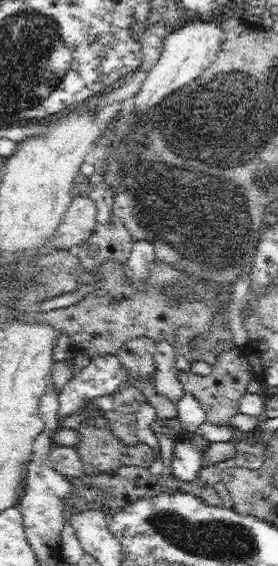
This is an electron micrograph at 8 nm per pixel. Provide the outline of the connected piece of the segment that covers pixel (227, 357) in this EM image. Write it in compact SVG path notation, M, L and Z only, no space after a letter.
M236 346L227 351L222 351L217 356L215 365L212 365L211 368L212 372L206 376L201 376L191 370L179 371L179 382L187 394L191 394L200 402L210 424L225 427L229 424L230 418L239 413L240 398L247 393L248 383L255 377L252 374L252 365L241 355L240 347Z

